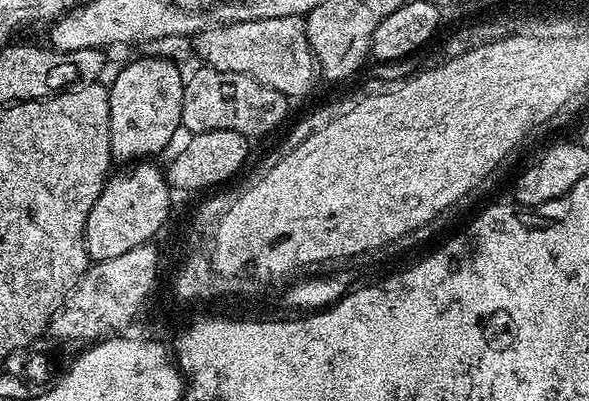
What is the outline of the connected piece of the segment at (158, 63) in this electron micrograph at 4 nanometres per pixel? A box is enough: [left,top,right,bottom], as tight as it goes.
[107,58,185,160]

